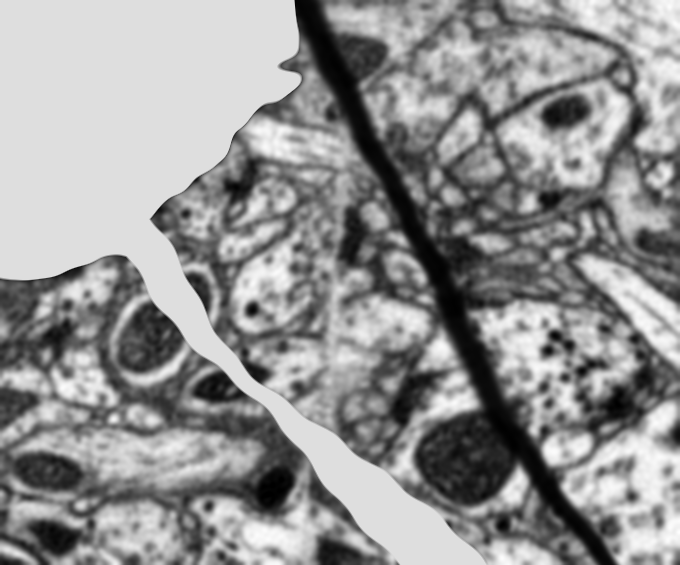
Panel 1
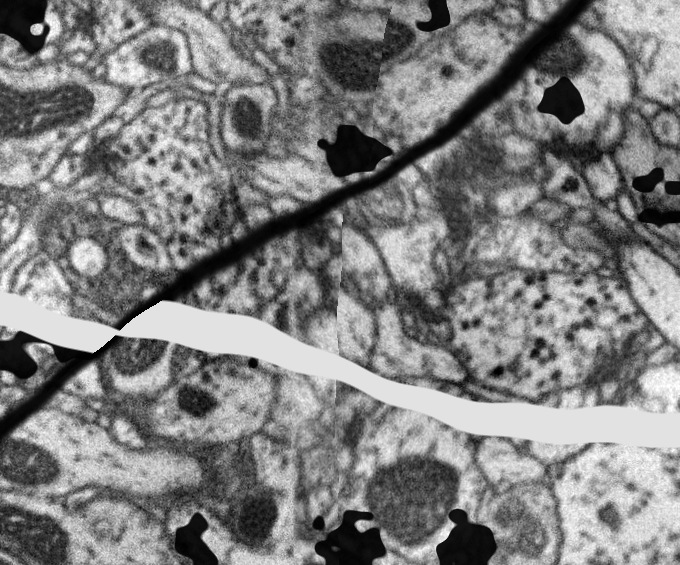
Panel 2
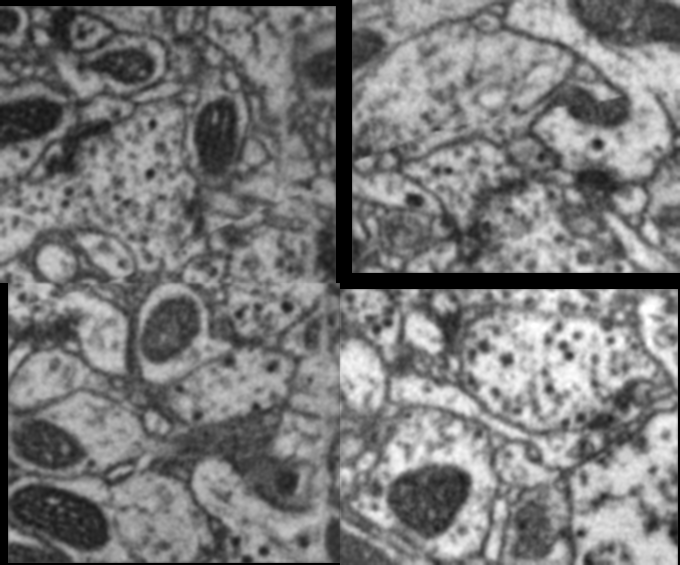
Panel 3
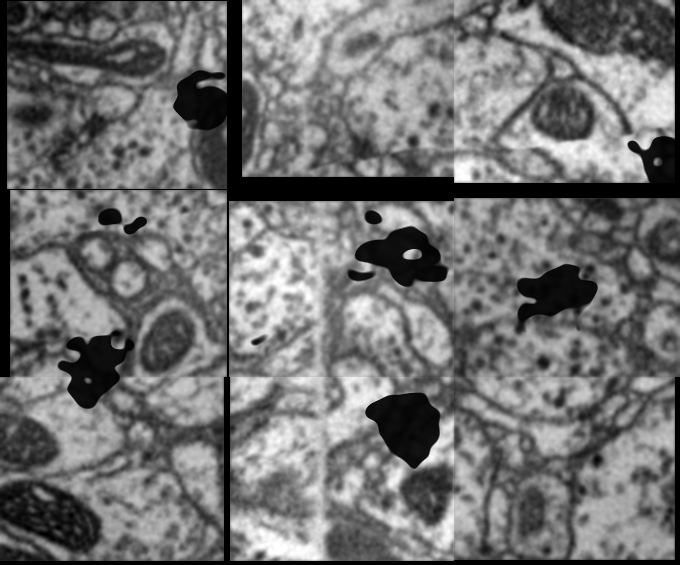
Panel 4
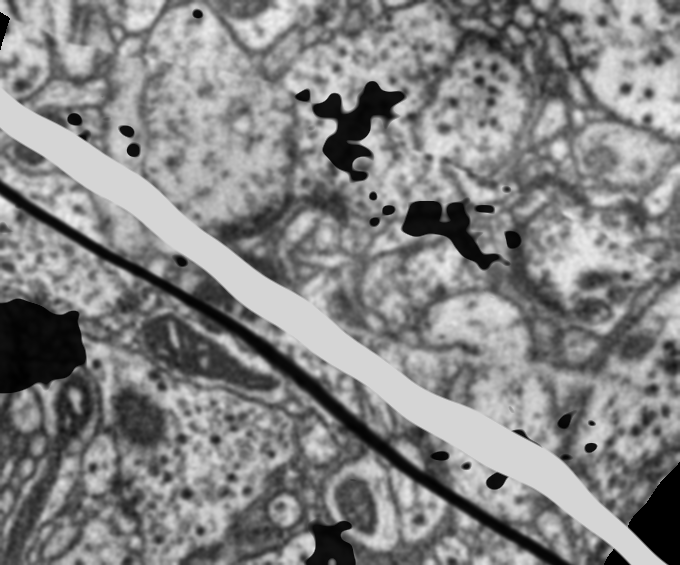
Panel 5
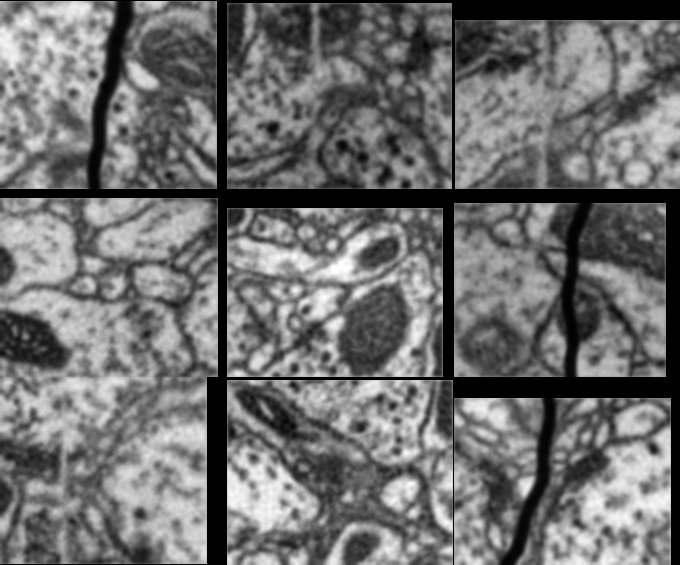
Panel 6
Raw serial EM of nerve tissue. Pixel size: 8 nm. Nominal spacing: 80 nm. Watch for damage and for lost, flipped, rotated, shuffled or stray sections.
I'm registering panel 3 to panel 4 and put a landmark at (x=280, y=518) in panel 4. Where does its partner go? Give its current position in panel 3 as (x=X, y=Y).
(x=283, y=519)

